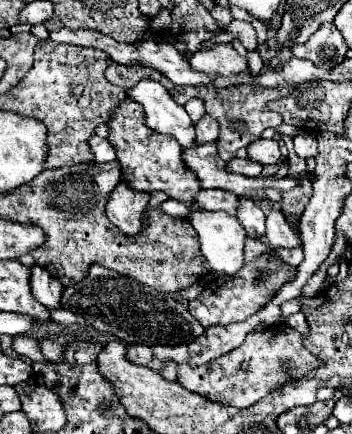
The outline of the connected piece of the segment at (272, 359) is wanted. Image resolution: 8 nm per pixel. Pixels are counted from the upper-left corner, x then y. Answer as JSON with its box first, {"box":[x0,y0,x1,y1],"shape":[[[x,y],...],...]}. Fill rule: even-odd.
{"box":[178,324,322,408],"shape":[[[288,324],[272,326],[262,332],[250,332],[244,342],[208,364],[192,368],[188,364],[178,364],[178,382],[206,400],[228,404],[236,408],[246,408],[264,398],[270,390],[280,386],[290,376],[302,376],[310,368],[322,366],[322,360],[316,358],[302,346],[300,334],[292,330]],[[286,364],[286,370],[284,370]]]}

